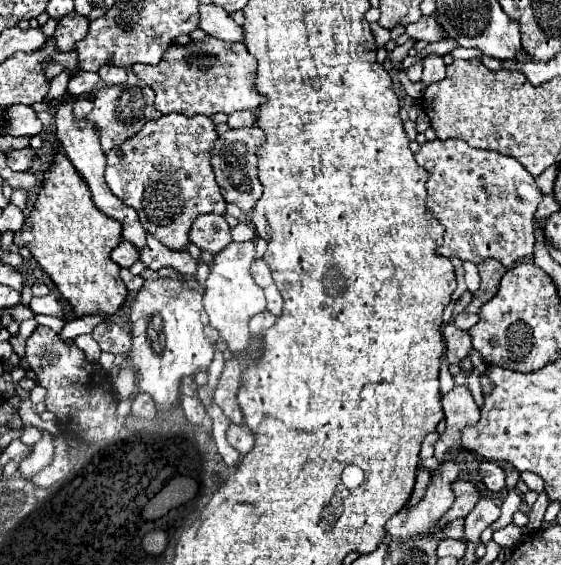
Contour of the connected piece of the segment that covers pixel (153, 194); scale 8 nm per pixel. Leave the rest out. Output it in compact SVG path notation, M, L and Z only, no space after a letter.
M170 113L158 121L148 121L130 141L106 153L106 183L110 191L134 207L142 227L168 249L188 251L190 225L198 215L226 215L228 203L218 189L214 167L210 165L216 139L216 125L210 117Z

